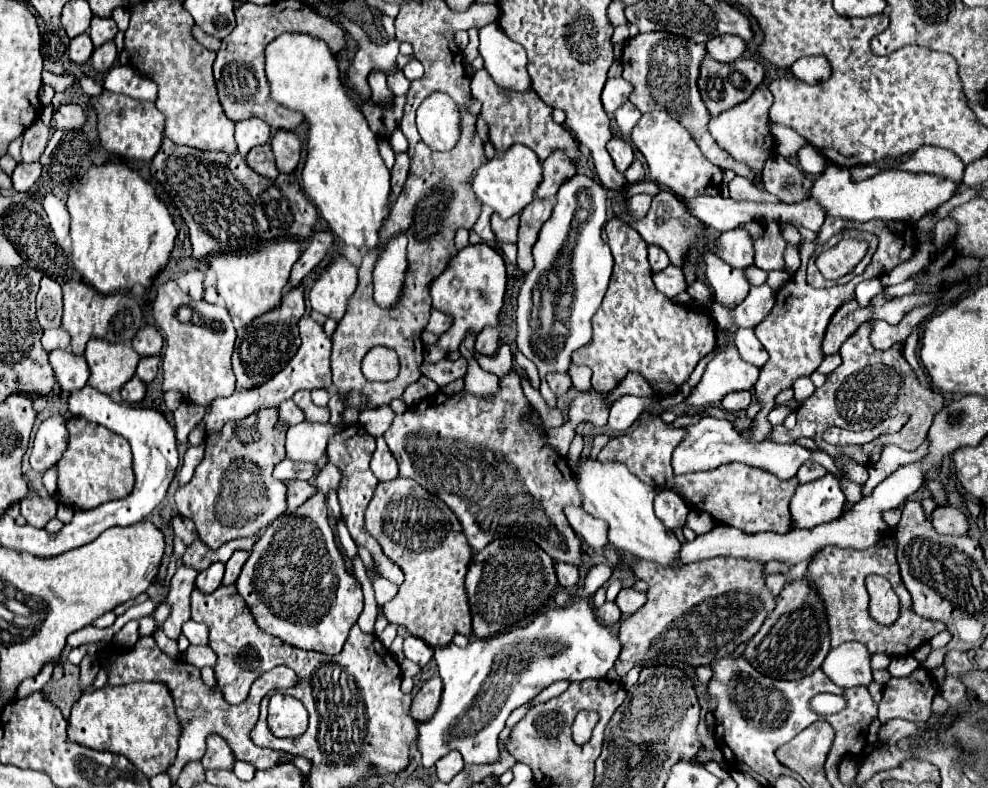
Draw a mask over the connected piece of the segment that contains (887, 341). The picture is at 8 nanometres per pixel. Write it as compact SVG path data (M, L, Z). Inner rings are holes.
M927 304L927 306L921 306L921 308L913 308L897 326L891 326L883 320L877 320L873 324L873 332L871 332L871 338L873 338L873 346L877 350L887 350L891 348L893 344L897 342L903 342L907 340L907 336L911 334L911 330L921 322L925 320L933 310L935 310L937 304Z

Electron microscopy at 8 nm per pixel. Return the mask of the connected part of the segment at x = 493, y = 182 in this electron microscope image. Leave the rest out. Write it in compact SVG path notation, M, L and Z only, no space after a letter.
M513 144L513 148L509 148L503 154L497 154L493 160L489 160L477 170L473 178L473 192L477 200L489 204L501 218L511 218L533 200L539 182L541 182L541 162L537 154L527 146Z

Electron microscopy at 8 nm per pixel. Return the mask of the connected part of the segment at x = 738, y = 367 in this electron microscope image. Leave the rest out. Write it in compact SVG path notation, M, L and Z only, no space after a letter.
M738 326L727 328L729 346L725 352L717 354L705 368L701 382L693 388L693 394L687 398L687 404L693 408L703 408L715 402L721 402L727 392L751 390L759 380L761 368L741 360L734 344L734 332Z

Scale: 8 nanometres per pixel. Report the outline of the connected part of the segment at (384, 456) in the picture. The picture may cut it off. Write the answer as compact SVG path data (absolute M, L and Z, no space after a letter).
M377 438L377 448L375 448L373 460L371 460L371 470L381 482L387 482L387 480L393 480L399 476L397 462L395 462L393 454L389 452L383 438Z

